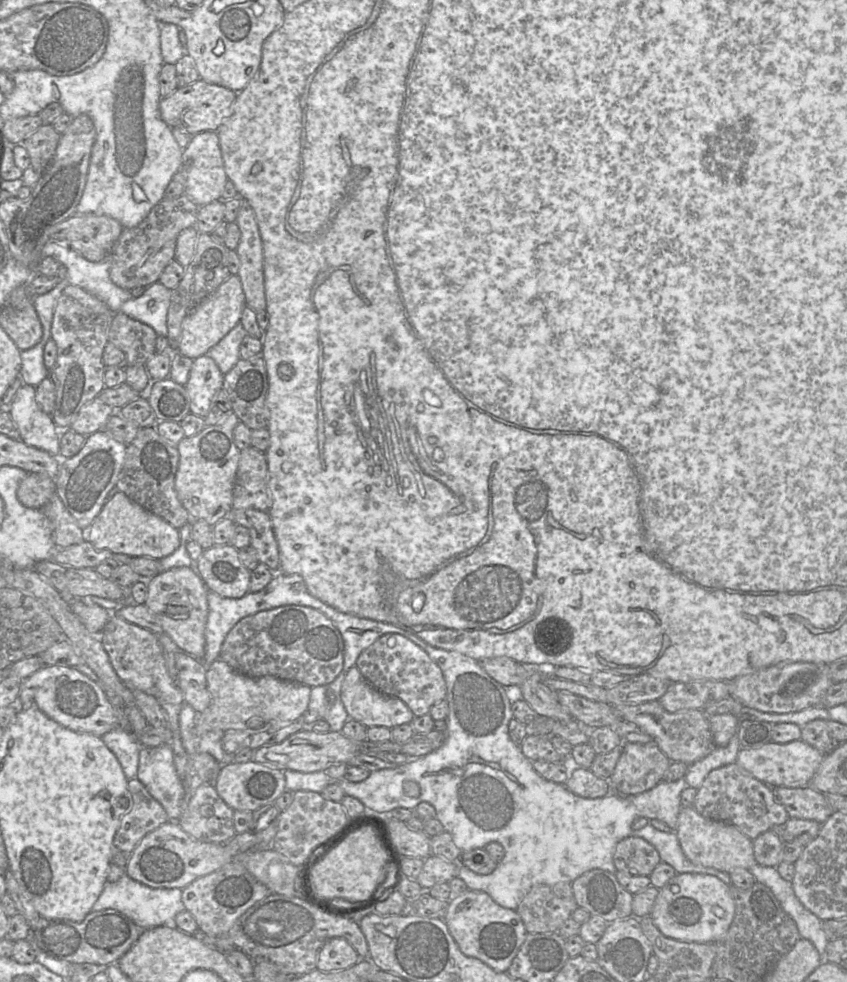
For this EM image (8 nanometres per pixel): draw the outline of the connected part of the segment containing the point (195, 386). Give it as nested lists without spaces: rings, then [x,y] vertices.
[[[208,355],[193,360],[189,379],[185,384],[190,398],[190,412],[205,418],[216,392],[223,388],[224,374]]]

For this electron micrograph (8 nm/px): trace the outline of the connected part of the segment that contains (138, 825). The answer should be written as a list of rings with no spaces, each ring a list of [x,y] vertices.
[[[138,779],[128,780],[127,788],[132,795],[133,806],[121,819],[111,851],[111,863],[123,868],[141,839],[169,821],[163,806]]]

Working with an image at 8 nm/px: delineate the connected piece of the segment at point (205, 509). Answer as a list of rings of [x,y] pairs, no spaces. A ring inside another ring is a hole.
[[[232,412],[220,423],[205,426],[199,433],[185,436],[176,445],[180,459],[175,489],[191,520],[201,519],[213,526],[233,509],[233,489],[241,453],[235,444],[233,431],[239,422]]]

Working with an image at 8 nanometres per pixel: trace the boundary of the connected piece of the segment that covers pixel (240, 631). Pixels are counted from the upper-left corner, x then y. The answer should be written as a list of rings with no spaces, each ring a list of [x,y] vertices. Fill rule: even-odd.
[[[283,605],[240,619],[226,635],[218,658],[248,676],[274,676],[312,688],[333,682],[341,673],[344,641],[333,622],[317,609]]]

